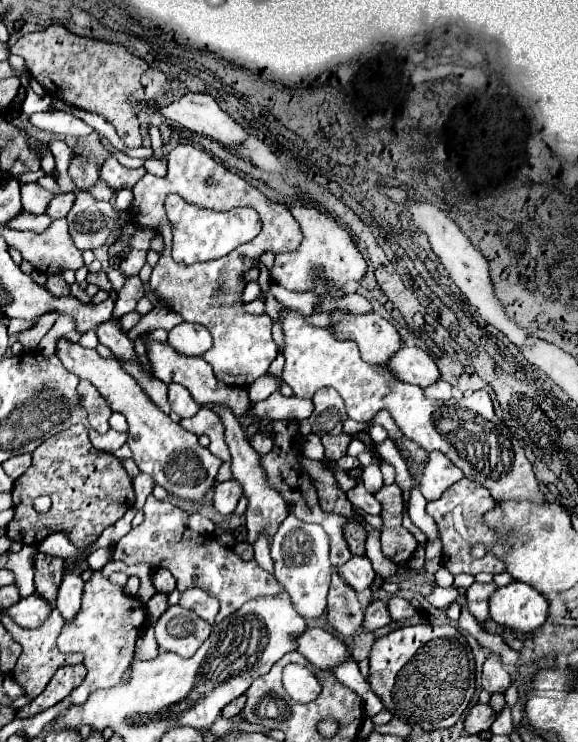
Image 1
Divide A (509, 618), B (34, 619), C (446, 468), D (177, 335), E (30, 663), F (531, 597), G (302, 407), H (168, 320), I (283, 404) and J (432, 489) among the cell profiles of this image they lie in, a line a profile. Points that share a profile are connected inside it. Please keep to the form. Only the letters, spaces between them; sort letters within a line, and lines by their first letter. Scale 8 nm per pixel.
A F
B
C J
D
E
G I
H

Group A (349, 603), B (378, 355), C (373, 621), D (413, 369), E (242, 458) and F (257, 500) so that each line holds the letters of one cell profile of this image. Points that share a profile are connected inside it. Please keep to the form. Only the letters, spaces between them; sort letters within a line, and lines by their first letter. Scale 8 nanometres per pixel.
A
B
C
D
E F

